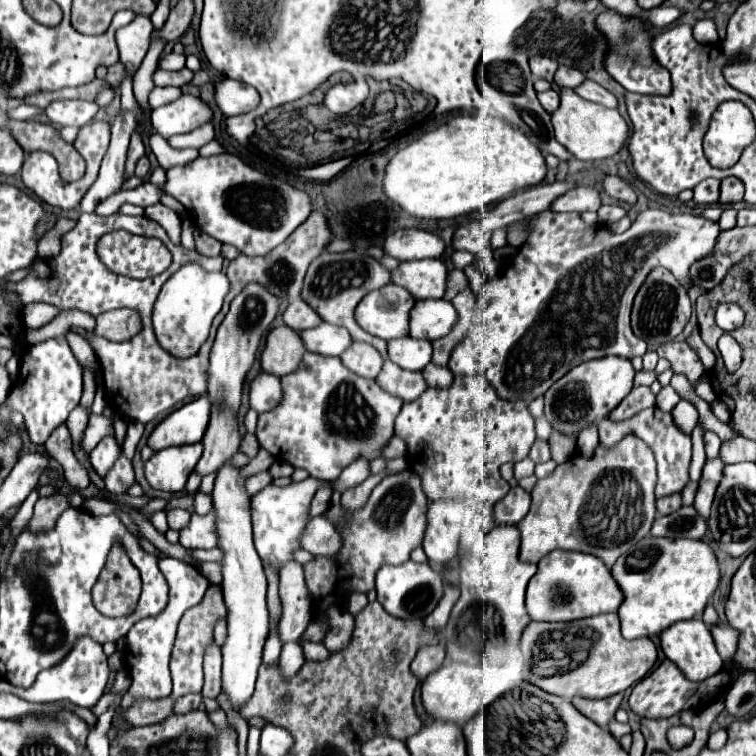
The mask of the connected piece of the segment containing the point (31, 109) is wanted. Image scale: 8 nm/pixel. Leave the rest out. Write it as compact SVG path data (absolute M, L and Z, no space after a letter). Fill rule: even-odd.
M19 104L15 110L9 112L9 118L17 118L17 120L31 120L35 116L43 114L43 108L37 106L29 106L29 104Z

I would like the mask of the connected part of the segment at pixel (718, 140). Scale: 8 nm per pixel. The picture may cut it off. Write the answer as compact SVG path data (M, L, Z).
M721 104L713 112L709 132L705 134L705 142L703 142L705 156L713 166L729 168L739 160L743 150L735 152L733 144L737 144L737 138L741 132L739 128L743 126L755 126L745 106L723 106Z

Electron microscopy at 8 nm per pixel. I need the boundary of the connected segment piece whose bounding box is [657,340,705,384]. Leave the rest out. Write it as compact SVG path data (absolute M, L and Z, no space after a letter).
M675 340L675 342L661 344L657 354L661 358L667 358L671 362L671 370L685 374L691 384L695 384L697 378L705 372L705 366L699 354L689 346L687 340Z

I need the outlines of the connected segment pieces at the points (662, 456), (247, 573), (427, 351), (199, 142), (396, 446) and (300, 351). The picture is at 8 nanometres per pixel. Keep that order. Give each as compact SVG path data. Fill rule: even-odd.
M657 406L653 408L645 408L641 412L637 412L635 416L631 416L629 420L609 420L603 418L597 424L599 428L599 444L605 448L611 448L613 444L617 444L623 436L627 434L635 434L637 438L641 438L655 454L657 460L657 486L655 486L655 496L669 496L673 492L681 492L685 488L685 484L689 482L689 462L691 462L691 438L689 434L685 434L673 420L673 416L669 412L659 410Z
M227 460L215 478L213 488L213 512L219 548L223 550L221 566L223 566L223 582L221 592L227 606L227 638L221 646L223 652L223 692L235 712L239 712L255 690L257 670L263 662L263 646L269 636L269 610L265 602L267 594L267 578L263 572L263 562L253 546L253 530L251 530L251 510L249 510L249 494L245 490L245 476L241 468L233 466Z
M397 338L389 342L389 360L405 370L423 370L433 356L433 344L417 338Z
M203 124L203 126L195 128L193 132L179 134L179 136L171 136L167 142L173 148L201 148L209 140L213 140L213 126L211 124Z
M393 436L389 448L385 448L385 458L399 458L407 454L407 442L401 436Z
M289 326L273 328L267 336L265 350L261 352L261 368L275 376L287 376L289 372L297 372L307 352L303 338L299 332Z

